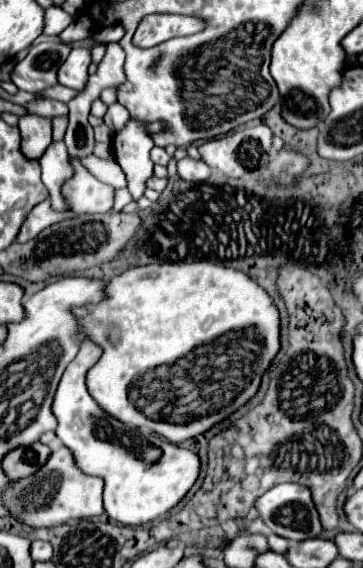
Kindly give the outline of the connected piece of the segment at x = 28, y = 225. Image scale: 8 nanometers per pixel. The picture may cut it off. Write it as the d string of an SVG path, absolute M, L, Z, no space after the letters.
M49 198L47 200L43 200L43 202L39 202L29 214L27 214L27 218L25 218L25 222L23 222L23 226L21 226L21 232L19 232L19 236L17 236L17 240L19 242L27 242L27 240L33 240L39 232L43 232L45 228L49 228L51 224L57 224L59 220L65 220L65 218L69 218L69 216L75 216L73 212L55 212L53 208L51 208L51 204L49 204Z

